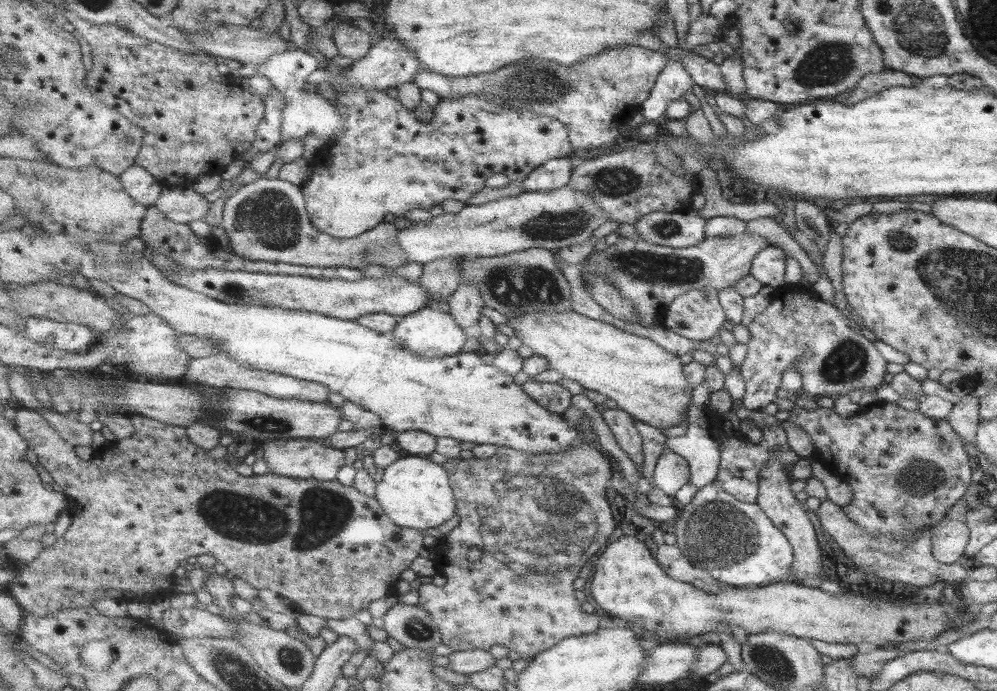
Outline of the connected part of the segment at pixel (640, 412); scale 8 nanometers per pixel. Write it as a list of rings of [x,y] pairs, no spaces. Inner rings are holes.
[[[576,310],[558,314],[535,312],[508,317],[518,338],[538,355],[550,360],[557,371],[614,399],[622,409],[656,428],[678,426],[689,413],[693,382],[688,378],[682,358],[658,341],[618,328]]]

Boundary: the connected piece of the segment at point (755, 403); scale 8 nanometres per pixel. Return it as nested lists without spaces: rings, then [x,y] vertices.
[[[798,283],[783,286],[782,295],[772,299],[766,310],[757,314],[747,327],[751,337],[746,344],[747,355],[740,369],[746,386],[743,405],[750,410],[762,410],[765,405],[778,401],[774,392],[781,386],[781,374],[788,367],[796,367],[801,372],[803,394],[815,398],[847,395],[849,390],[869,393],[885,383],[884,375],[887,374],[888,362],[873,341],[862,333],[857,333],[838,307],[823,302]]]

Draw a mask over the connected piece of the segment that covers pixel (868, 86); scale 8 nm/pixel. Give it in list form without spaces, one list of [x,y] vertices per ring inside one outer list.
[[[886,68],[880,73],[870,73],[862,77],[850,94],[850,102],[856,103],[870,98],[891,86],[913,86],[910,74],[901,71],[891,71]]]

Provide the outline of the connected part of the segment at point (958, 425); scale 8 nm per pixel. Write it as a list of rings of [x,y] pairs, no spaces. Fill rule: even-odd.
[[[966,398],[961,403],[953,405],[947,421],[952,428],[961,436],[964,443],[975,444],[977,428],[981,421],[979,415],[979,403],[972,398]]]

